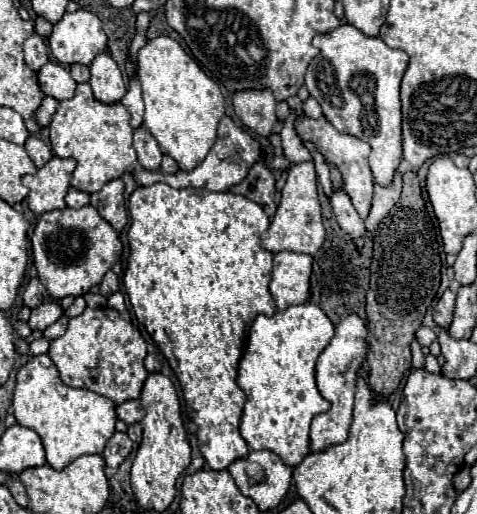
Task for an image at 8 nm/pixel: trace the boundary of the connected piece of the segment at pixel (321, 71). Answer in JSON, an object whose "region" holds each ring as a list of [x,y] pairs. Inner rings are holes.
{"region":[[[341,24],[335,30],[325,34],[317,34],[313,38],[313,46],[319,48],[319,54],[309,62],[305,74],[305,86],[309,94],[319,102],[323,116],[341,132],[349,132],[367,144],[371,144],[369,166],[373,178],[381,186],[389,186],[391,178],[399,166],[401,158],[401,102],[399,102],[399,88],[405,68],[409,64],[409,56],[403,50],[389,48],[379,36],[365,36],[351,24]]]}

